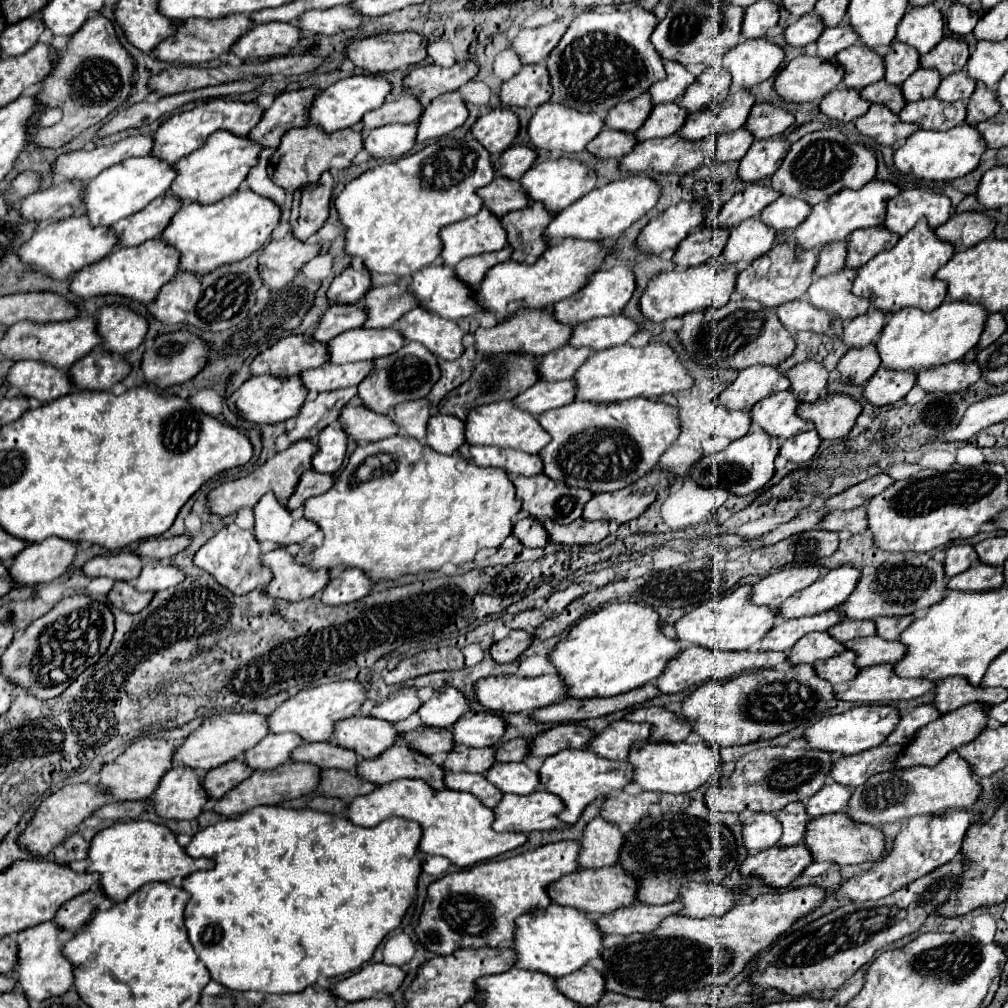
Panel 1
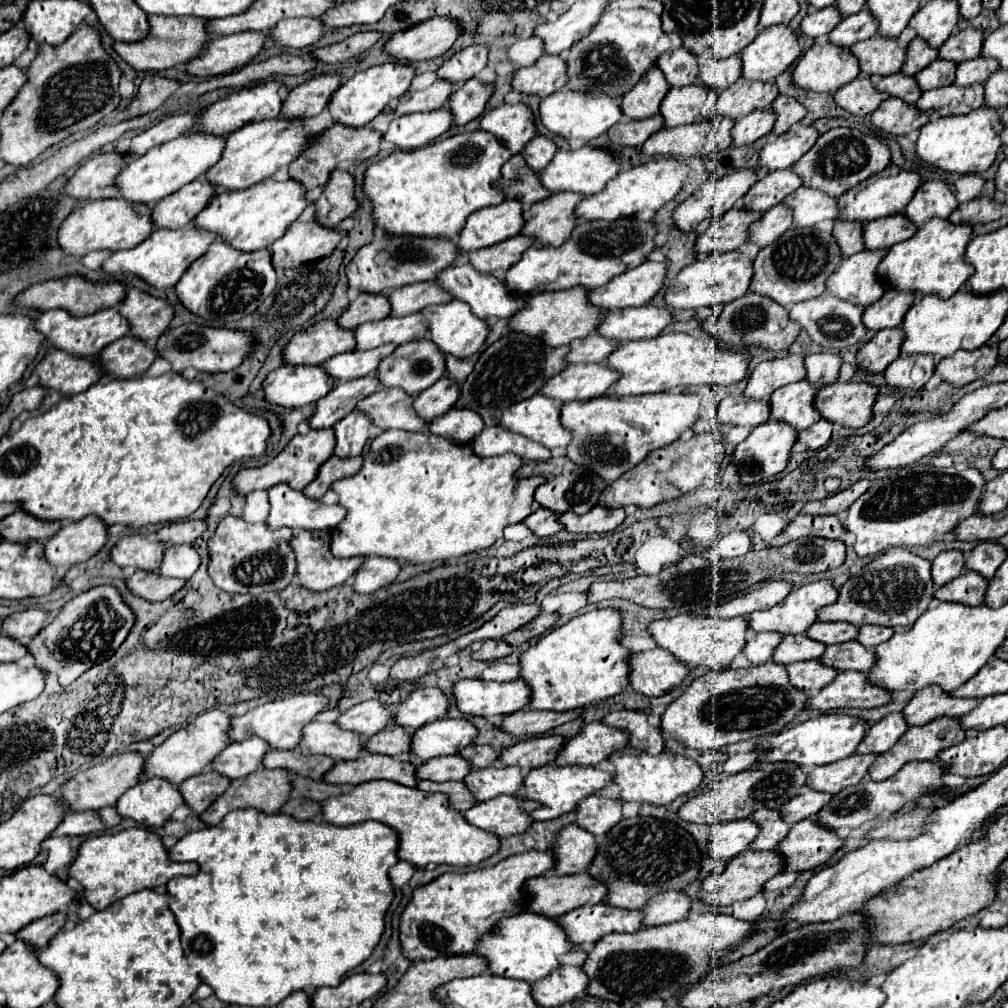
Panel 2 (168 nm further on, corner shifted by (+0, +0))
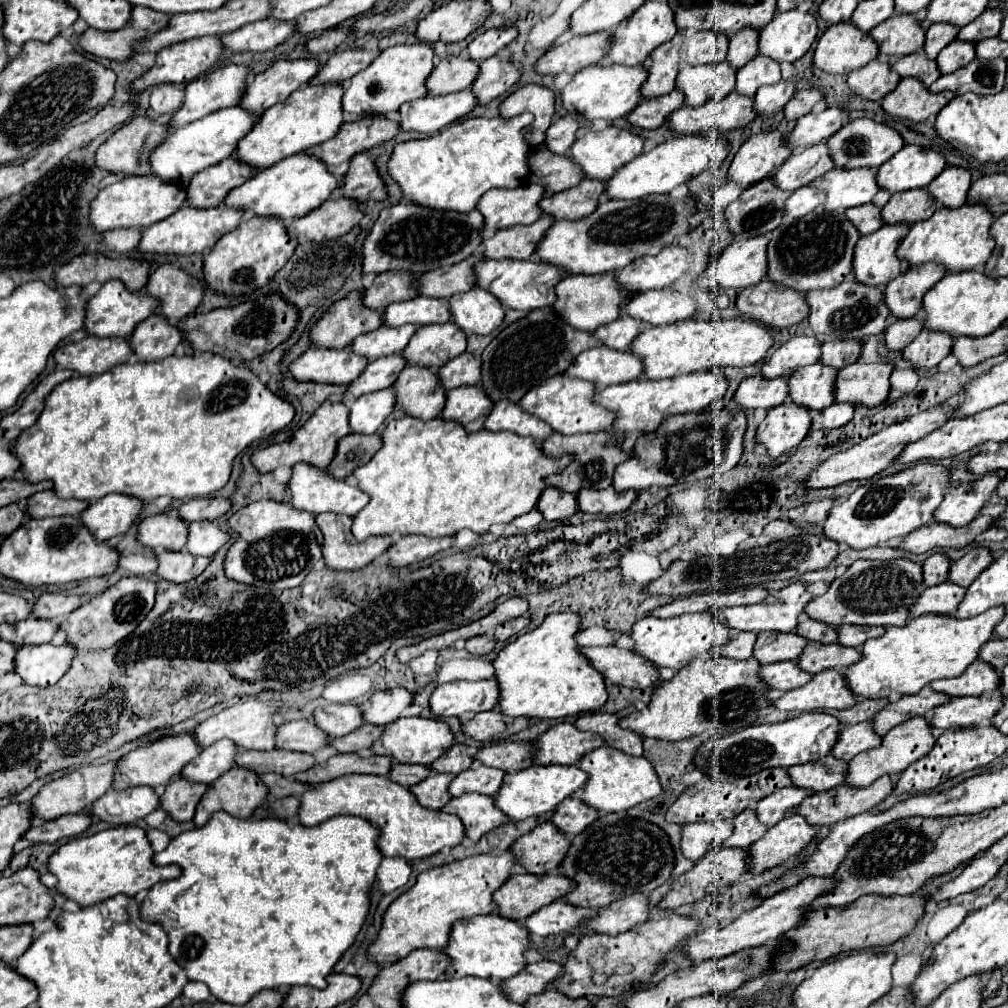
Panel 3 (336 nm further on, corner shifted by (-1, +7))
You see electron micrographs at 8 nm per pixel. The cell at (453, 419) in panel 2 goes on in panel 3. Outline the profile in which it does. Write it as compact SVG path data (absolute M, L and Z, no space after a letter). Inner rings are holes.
M473 385L449 391L441 417L445 417L445 421L461 423L467 431L475 431L483 427L483 421L485 417L489 417L491 409L493 403L489 403L485 393L481 393L481 389Z

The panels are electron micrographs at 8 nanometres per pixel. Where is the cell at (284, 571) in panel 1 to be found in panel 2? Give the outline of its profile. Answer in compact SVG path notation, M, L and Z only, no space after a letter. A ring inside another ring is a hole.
M300 532L292 538L292 548L298 560L302 586L310 590L328 590L348 582L364 558L336 558L330 552L330 532Z

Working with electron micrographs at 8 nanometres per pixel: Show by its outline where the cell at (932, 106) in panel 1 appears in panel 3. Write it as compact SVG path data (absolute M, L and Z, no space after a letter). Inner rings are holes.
M1005 59L997 61L971 61L967 67L957 69L955 73L941 75L931 87L931 93L951 91L955 95L975 93L975 95L993 95L1005 89Z

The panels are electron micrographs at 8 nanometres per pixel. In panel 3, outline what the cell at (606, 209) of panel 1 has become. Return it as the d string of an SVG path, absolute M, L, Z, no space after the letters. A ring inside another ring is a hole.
M673 137L667 139L665 143L653 147L647 153L637 155L633 161L623 165L621 169L615 171L615 175L605 183L605 195L609 199L619 199L619 201L631 201L631 199L641 199L647 195L655 193L669 193L681 183L687 183L695 175L699 175L707 163L709 163L709 153L719 145L719 141L711 141L705 137Z

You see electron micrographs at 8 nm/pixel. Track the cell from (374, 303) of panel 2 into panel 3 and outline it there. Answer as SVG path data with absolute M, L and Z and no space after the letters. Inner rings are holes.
M381 273L381 275L377 275L375 283L363 295L363 305L367 309L381 311L391 303L417 297L417 293L411 287L413 279L415 279L415 275L409 277L409 273Z

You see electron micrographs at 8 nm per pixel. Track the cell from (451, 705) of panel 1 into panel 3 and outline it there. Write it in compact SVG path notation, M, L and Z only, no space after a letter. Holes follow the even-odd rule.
M397 687L397 689L387 689L387 691L377 691L371 701L363 707L363 717L365 723L375 723L375 725L389 725L399 719L401 711L413 705L415 693Z

